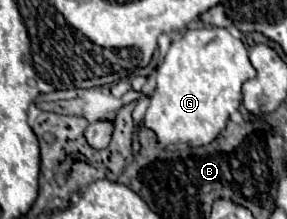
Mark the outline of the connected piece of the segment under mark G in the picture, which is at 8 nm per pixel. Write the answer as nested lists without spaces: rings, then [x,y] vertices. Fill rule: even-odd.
[[[188,29],[180,39],[172,41],[156,73],[156,89],[150,95],[144,123],[158,135],[160,145],[174,141],[190,147],[206,145],[226,127],[230,113],[240,107],[242,81],[252,77],[254,67],[248,61],[248,51],[228,29]]]

